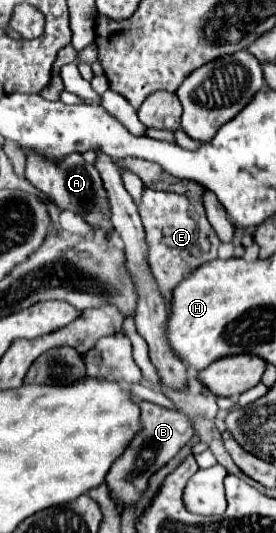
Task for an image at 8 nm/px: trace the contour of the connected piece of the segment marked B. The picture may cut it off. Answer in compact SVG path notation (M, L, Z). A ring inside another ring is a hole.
M141 402L141 420L143 420L143 430L131 440L129 448L125 450L125 456L121 456L121 460L117 460L117 464L113 464L113 468L109 470L109 474L105 478L111 498L117 500L121 504L121 508L133 506L139 500L139 496L147 490L149 478L159 468L163 468L167 462L171 462L177 456L177 452L193 436L191 420L185 414L181 414L177 410L161 408L151 402Z

